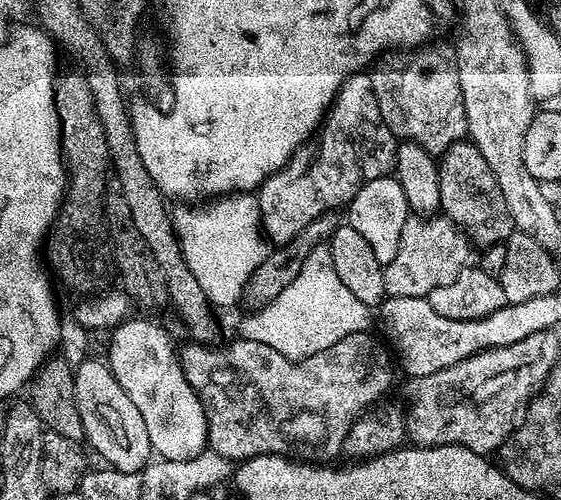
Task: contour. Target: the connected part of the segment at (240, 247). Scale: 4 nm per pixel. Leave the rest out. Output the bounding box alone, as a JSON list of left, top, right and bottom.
[173,196,268,303]

